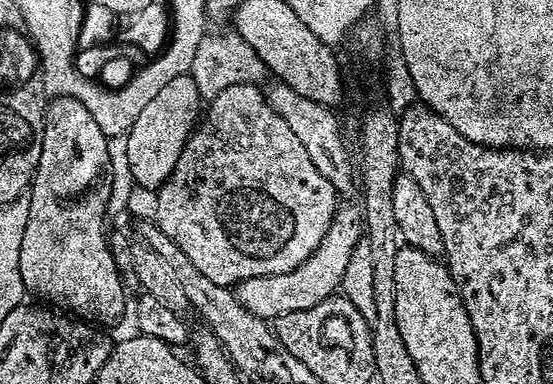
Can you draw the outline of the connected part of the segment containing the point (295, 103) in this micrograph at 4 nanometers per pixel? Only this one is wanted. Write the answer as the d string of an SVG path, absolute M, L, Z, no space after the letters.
M275 83L274 89L269 89L268 99L270 105L292 126L300 142L304 142L304 150L308 150L308 158L316 165L316 170L332 182L332 186L339 193L346 192L350 188L350 183L356 180L356 164L350 161L350 152L346 149L346 140L342 137L342 128L338 125L338 120L334 117L335 109L333 107L312 102L312 98L304 98L296 94L286 84Z

